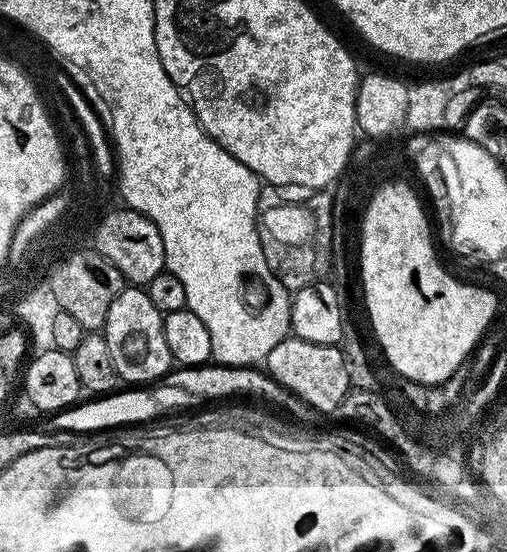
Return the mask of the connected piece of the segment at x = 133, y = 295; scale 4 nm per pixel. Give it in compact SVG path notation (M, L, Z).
M128 286L125 287L124 291L118 294L118 298L114 298L114 302L110 306L110 310L106 314L106 322L104 323L103 329L104 337L106 338L106 343L110 345L110 355L114 358L114 370L118 370L118 374L120 375L121 381L130 383L132 386L148 386L153 382L159 381L161 378L159 376L164 376L167 374L171 368L174 368L174 361L172 359L172 355L170 354L170 346L166 346L166 334L164 333L164 316L156 309L154 306L154 302L150 302L150 298L148 297L147 291L143 287L140 286Z

